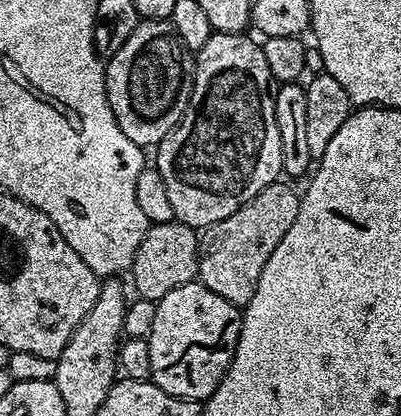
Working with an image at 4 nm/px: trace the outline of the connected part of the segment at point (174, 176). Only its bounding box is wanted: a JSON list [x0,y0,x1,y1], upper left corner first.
[154,32,284,230]

